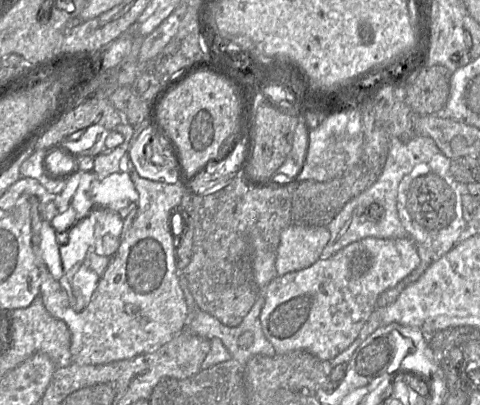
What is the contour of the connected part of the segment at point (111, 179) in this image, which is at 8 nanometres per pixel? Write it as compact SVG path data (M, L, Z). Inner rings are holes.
M127 172L113 173L103 180L95 180L91 187L92 208L110 209L119 214L119 210L127 208L131 203L138 203L139 194Z

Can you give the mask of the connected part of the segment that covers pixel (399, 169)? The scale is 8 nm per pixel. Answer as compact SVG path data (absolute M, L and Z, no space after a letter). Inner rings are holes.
M427 136L391 139L388 156L378 179L370 187L349 201L327 225L330 239L324 247L320 258L328 259L347 245L366 237L382 239L408 238L409 234L401 224L397 211L399 183L415 166L427 164L437 153L441 153L439 148L434 140Z

